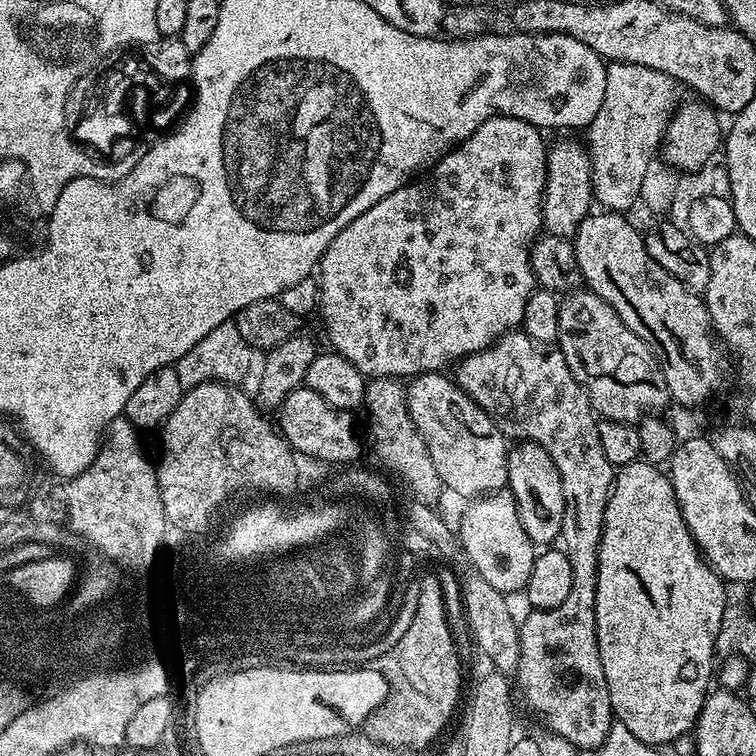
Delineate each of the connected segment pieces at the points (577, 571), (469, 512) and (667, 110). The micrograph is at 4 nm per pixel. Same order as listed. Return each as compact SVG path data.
M513 330L505 332L498 339L489 345L488 348L483 348L480 352L475 352L469 356L465 356L459 361L454 368L454 379L458 387L476 403L482 410L486 410L486 414L490 414L490 418L495 422L501 430L509 430L508 428L516 428L516 432L521 441L532 440L534 443L544 447L550 458L554 460L554 466L558 468L559 477L562 480L562 494L565 495L565 512L562 518L561 530L558 537L559 543L562 545L562 550L566 554L566 558L570 558L570 570L574 570L574 583L570 586L570 595L568 595L561 604L554 606L550 610L542 610L541 608L529 611L529 616L519 621L519 635L521 644L520 661L514 671L515 687L521 688L520 696L545 720L547 727L551 731L556 732L562 738L572 743L577 749L597 748L604 739L607 738L608 731L614 723L612 715L612 707L610 706L610 690L606 686L606 674L602 670L602 658L598 654L598 634L596 633L596 587L598 586L598 550L600 549L600 538L604 529L604 515L606 514L606 506L608 499L612 493L612 482L614 479L614 465L610 462L610 458L606 458L605 452L602 450L602 441L598 439L598 417L588 405L586 394L582 390L582 386L578 386L578 382L574 378L574 374L570 374L570 366L566 366L566 358L562 358L562 354L558 350L546 352L540 344L536 343L523 330Z
M497 490L491 494L485 494L473 499L472 504L464 512L458 527L458 541L463 555L468 555L468 560L474 571L494 586L495 590L505 594L519 593L526 586L530 578L530 570L536 561L537 549L532 541L524 533L522 522L516 511L516 500L508 490Z
M608 64L602 110L598 110L594 122L590 122L586 129L586 147L592 159L592 194L595 203L601 209L624 214L629 211L627 208L637 207L646 166L649 166L654 158L655 152L652 151L661 147L664 131L682 103L680 92L682 93L682 88L678 81L664 72L650 70L637 64Z

